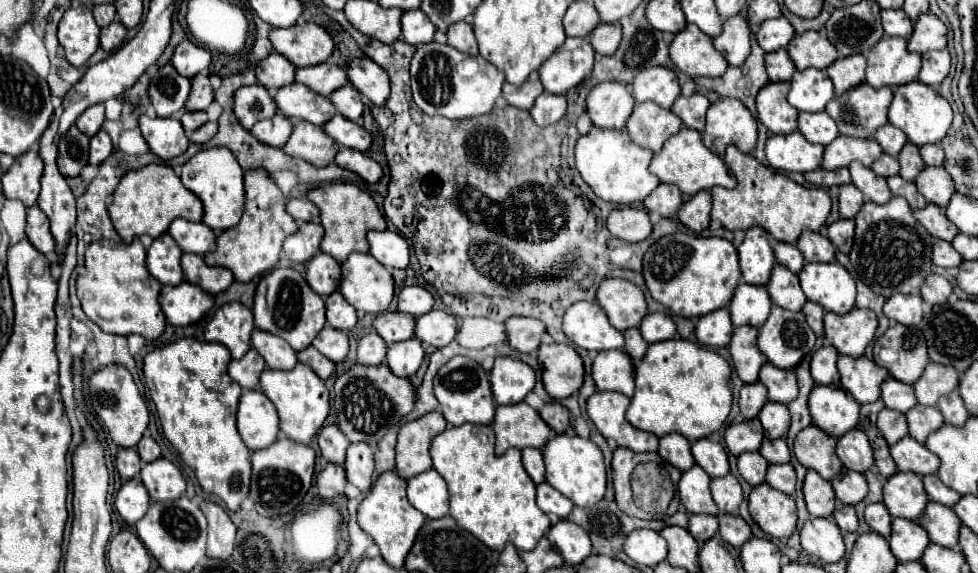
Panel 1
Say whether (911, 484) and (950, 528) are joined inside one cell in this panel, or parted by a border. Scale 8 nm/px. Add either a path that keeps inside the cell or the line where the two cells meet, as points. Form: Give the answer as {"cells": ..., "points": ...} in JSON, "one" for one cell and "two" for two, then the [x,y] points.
{"cells":"two","points":[[917,522],[917,520],[920,518],[920,515],[922,515],[922,513],[924,513],[924,511],[926,510],[926,505],[928,505],[929,500]]}

